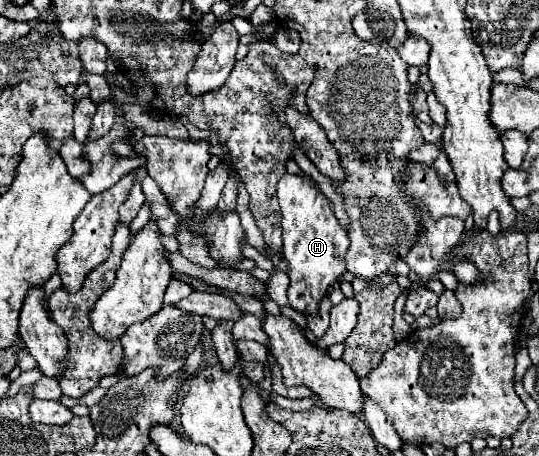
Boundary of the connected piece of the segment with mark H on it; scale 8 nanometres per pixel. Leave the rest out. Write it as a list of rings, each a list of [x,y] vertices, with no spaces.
[[[283,174],[277,184],[283,228],[283,258],[289,262],[289,304],[299,312],[315,312],[319,298],[325,298],[329,284],[345,272],[349,232],[335,218],[327,196],[307,174]]]

